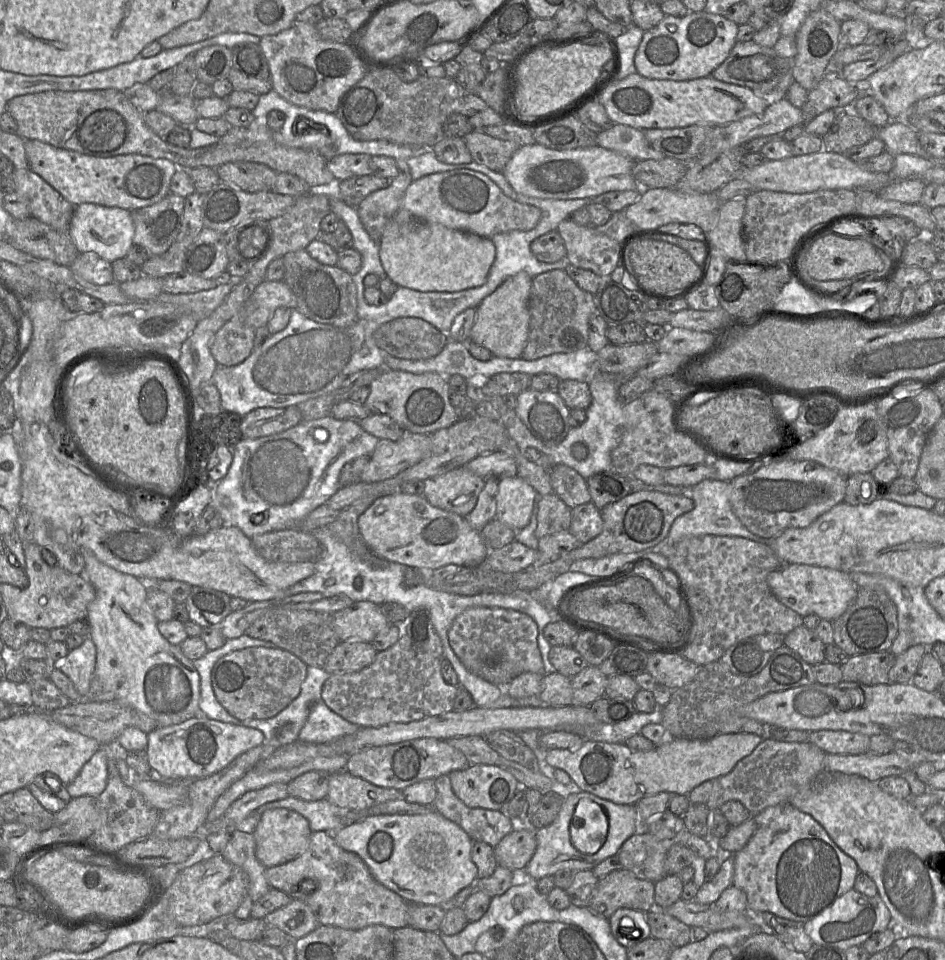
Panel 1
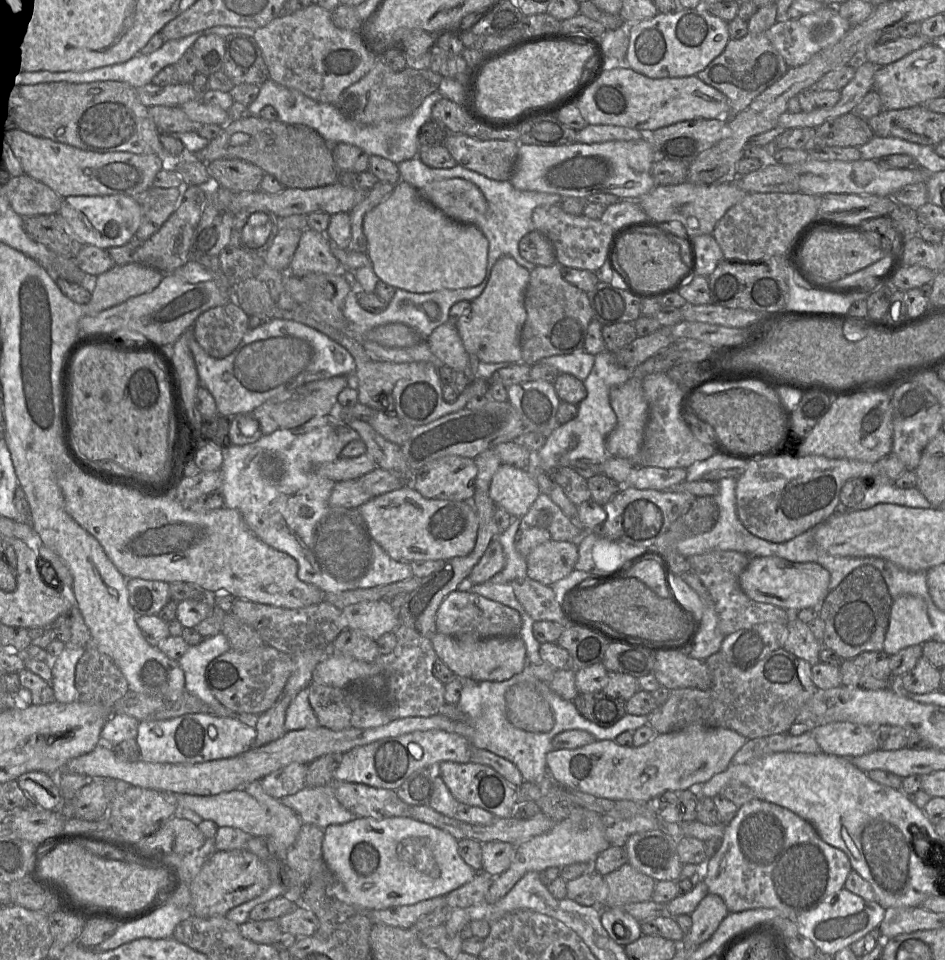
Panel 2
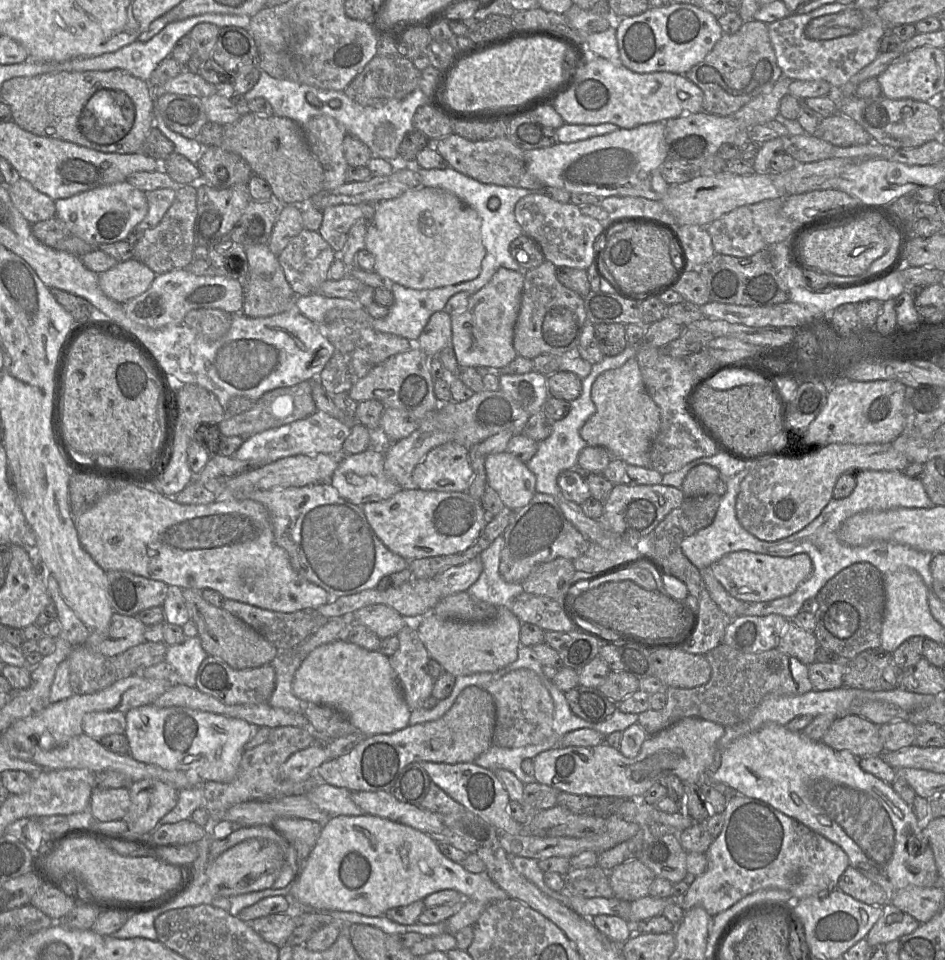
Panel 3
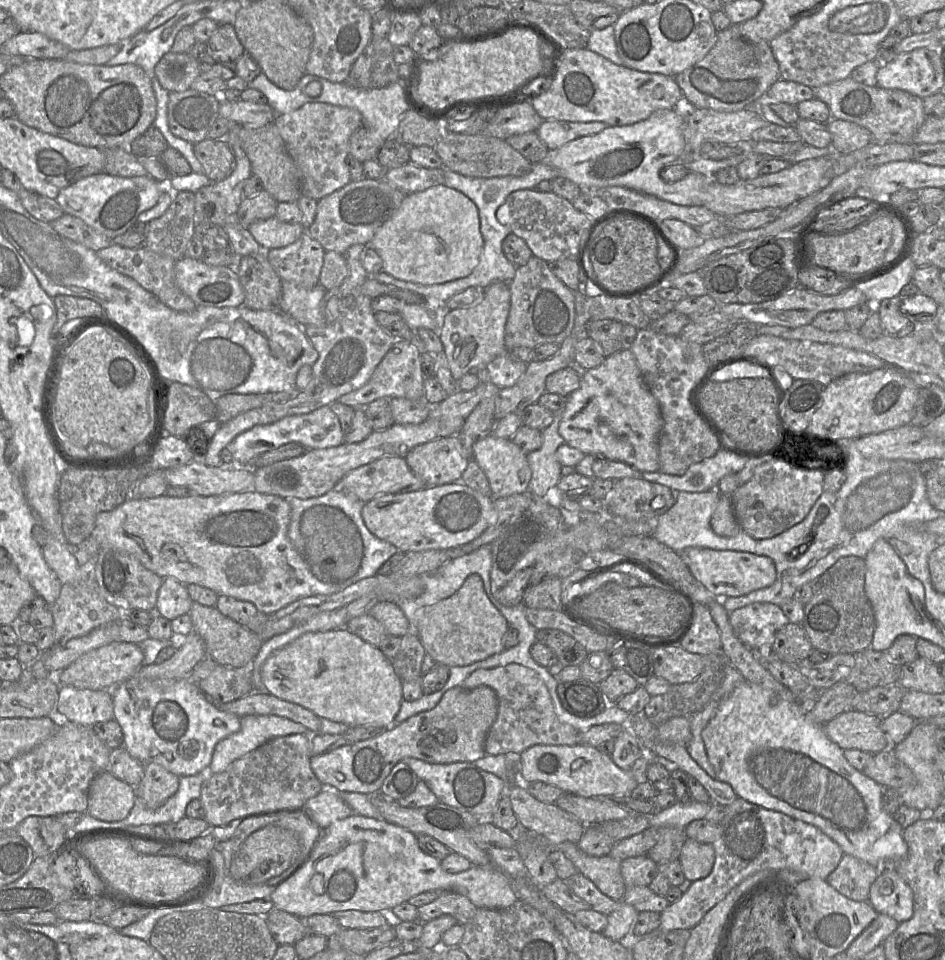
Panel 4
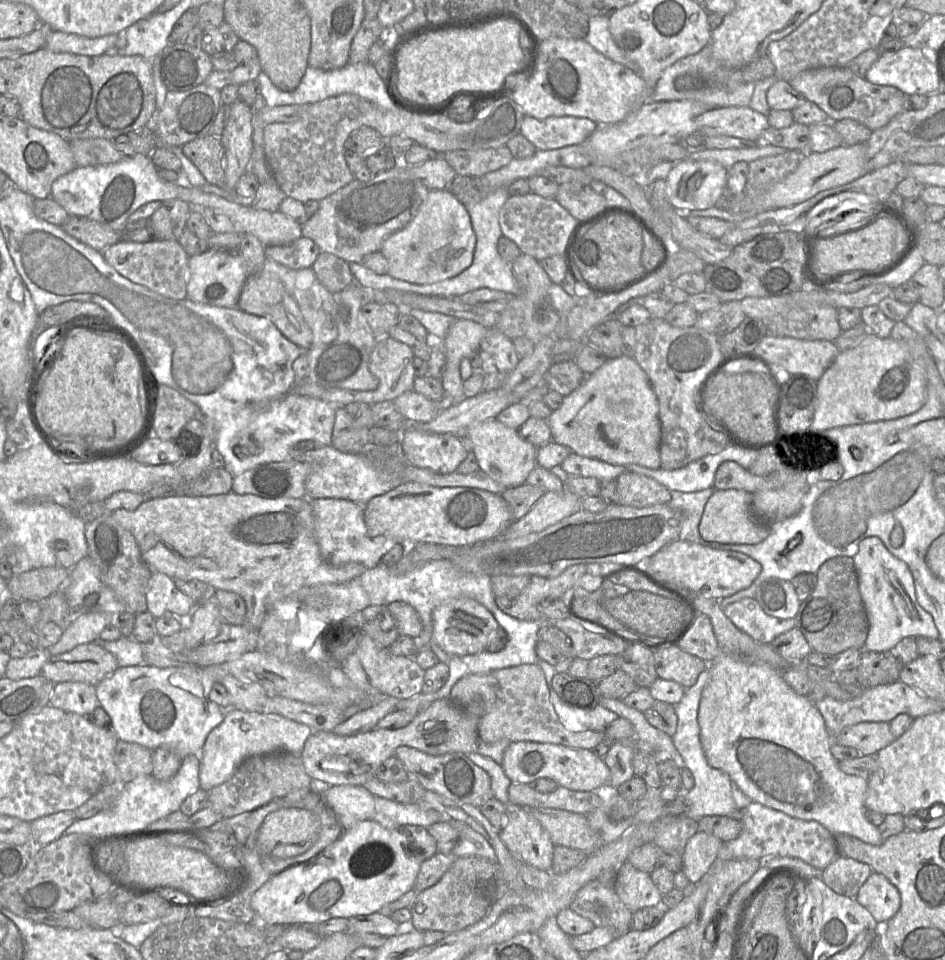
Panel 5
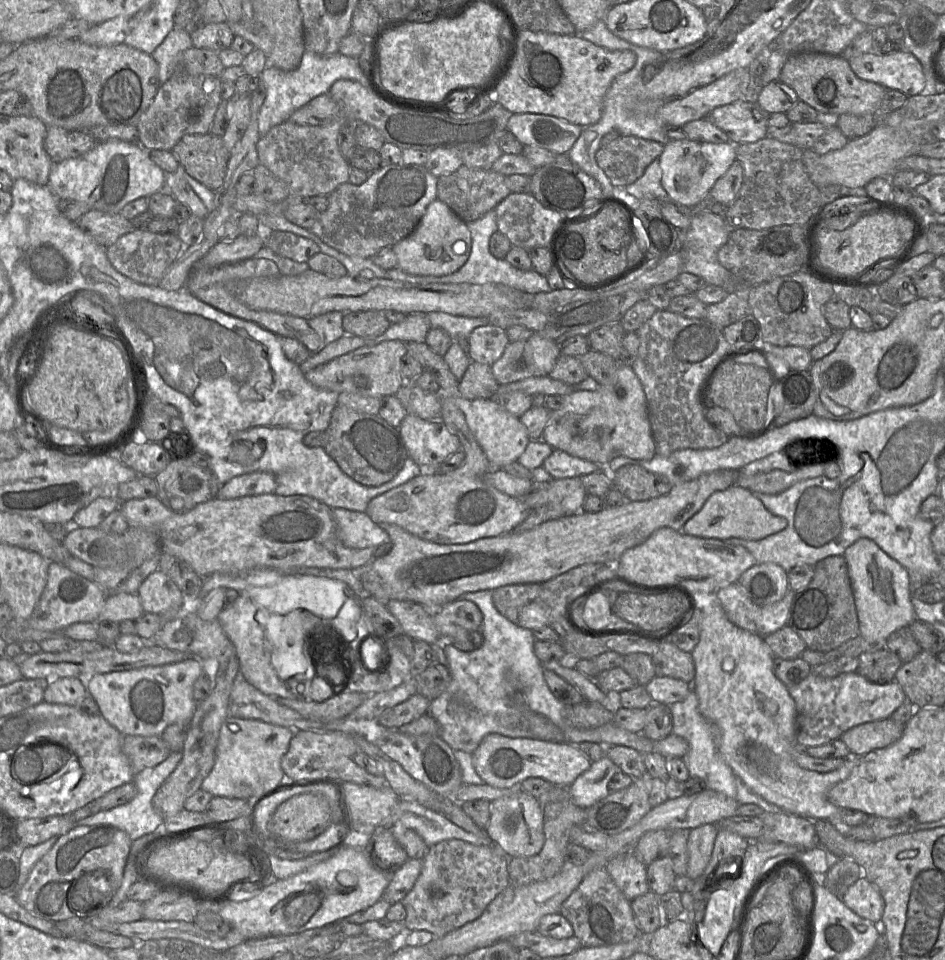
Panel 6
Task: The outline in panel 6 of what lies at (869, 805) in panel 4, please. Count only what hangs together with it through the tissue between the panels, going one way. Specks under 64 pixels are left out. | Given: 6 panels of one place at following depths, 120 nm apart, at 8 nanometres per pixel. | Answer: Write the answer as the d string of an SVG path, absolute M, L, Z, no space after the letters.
M716 593L697 596L701 603L702 620L699 642L691 652L695 665L692 689L699 699L699 711L719 731L719 751L737 779L753 793L780 807L784 812L810 820L826 820L841 833L847 827L840 818L840 808L827 797L829 790L846 780L851 774L857 757L850 755L843 765L831 772L820 773L801 768L794 760L797 744L797 709L788 687L774 673L774 656L763 637L733 624L721 607Z

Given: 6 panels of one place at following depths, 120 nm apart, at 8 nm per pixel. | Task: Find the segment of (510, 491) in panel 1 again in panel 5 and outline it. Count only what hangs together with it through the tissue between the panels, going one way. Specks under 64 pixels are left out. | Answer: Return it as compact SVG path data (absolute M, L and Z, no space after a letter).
M496 418L480 422L467 434L469 449L475 454L480 471L505 489L525 483L529 473L537 466L537 447L521 437L518 430L509 428Z

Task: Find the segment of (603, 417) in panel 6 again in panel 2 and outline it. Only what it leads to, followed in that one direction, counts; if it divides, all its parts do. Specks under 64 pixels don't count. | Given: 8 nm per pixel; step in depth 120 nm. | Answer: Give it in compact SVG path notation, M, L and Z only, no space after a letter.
M631 376L624 384L610 390L610 405L617 416L617 425L606 438L609 456L633 460L640 452L649 418L642 380Z

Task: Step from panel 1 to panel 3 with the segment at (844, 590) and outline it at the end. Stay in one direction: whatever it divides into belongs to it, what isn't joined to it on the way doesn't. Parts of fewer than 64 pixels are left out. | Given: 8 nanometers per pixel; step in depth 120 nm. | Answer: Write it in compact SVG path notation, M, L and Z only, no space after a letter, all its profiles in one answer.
M747 550L724 555L711 565L713 575L734 598L744 602L770 601L792 594L810 577L813 565L805 553L790 557L771 556Z

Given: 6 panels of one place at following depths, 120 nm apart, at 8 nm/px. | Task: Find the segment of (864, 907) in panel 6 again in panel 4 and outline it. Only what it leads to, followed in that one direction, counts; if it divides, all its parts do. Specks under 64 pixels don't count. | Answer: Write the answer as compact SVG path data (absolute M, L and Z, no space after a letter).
M880 869L872 883L867 902L878 914L887 915L898 923L913 915L913 893L903 878L893 869Z

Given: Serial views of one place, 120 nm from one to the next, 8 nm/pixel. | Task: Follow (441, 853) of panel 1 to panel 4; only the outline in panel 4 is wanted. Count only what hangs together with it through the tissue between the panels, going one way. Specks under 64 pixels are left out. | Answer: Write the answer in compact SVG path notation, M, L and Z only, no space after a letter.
M352 814L322 830L309 858L270 895L275 909L300 919L350 910L390 913L394 907L426 891L457 892L468 897L478 909L506 909L517 902L511 879L503 871L495 867L472 866L464 872L450 873L442 868L440 860L421 850L416 834L383 819Z

